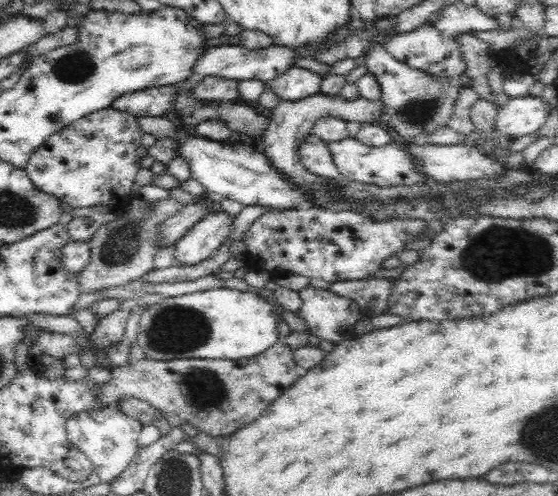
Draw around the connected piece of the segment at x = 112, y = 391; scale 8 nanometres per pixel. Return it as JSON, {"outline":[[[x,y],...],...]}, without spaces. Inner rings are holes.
{"outline":[[[277,342],[263,353],[236,360],[223,358],[210,360],[177,358],[167,361],[146,359],[134,361],[131,366],[126,364],[113,366],[109,369],[111,380],[96,387],[94,393],[96,405],[110,406],[121,398],[131,396],[147,401],[151,406],[153,405],[165,413],[175,413],[187,422],[190,420],[203,421],[203,428],[200,431],[205,431],[212,437],[219,435],[227,437],[255,421],[269,405],[272,405],[273,401],[285,393],[286,389],[289,389],[289,386],[293,385],[295,381],[299,381],[303,371],[295,362],[294,350],[287,344]]]}

